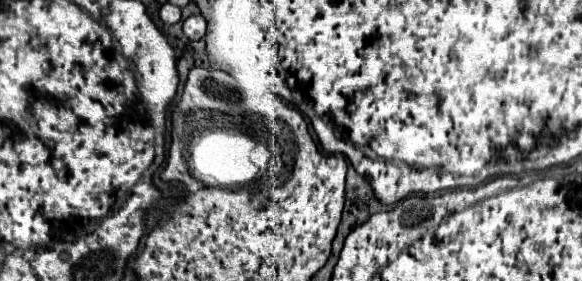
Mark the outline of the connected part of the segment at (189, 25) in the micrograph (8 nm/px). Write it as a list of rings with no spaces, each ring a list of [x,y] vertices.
[[[190,16],[184,20],[184,34],[190,40],[202,40],[206,34],[206,20],[202,16]]]

